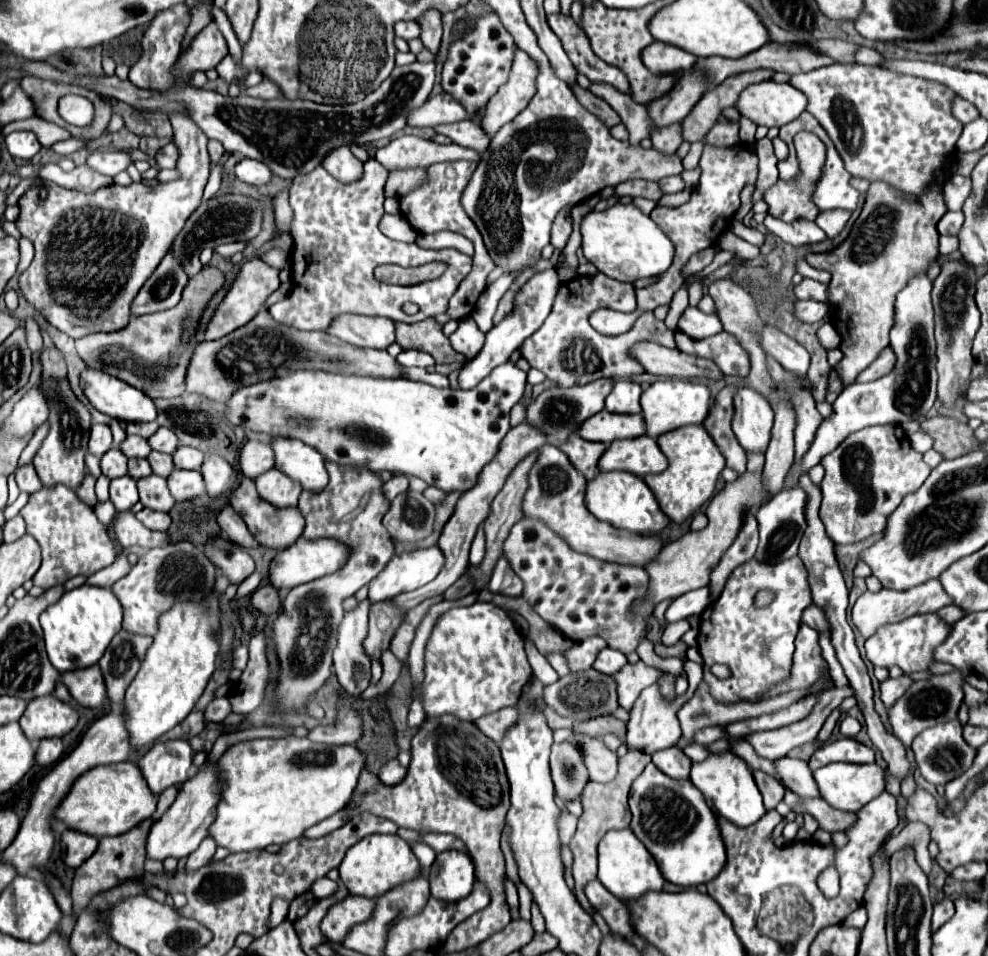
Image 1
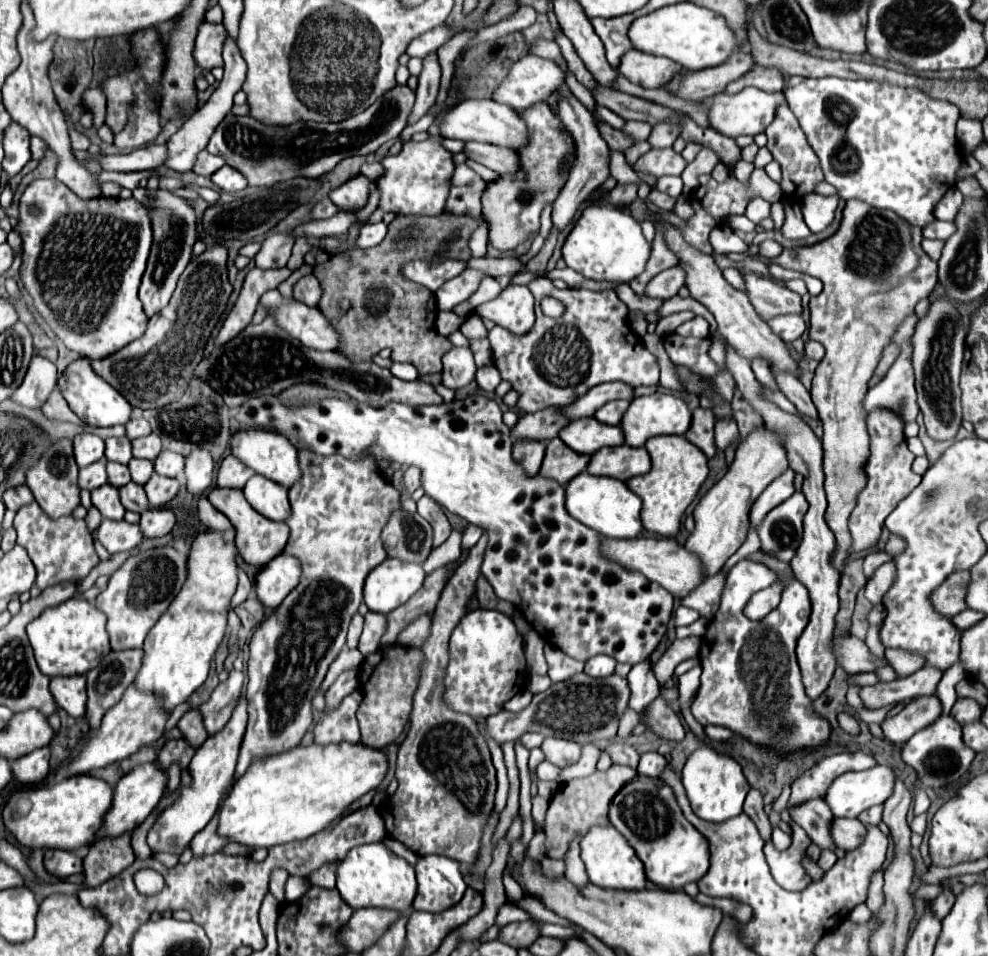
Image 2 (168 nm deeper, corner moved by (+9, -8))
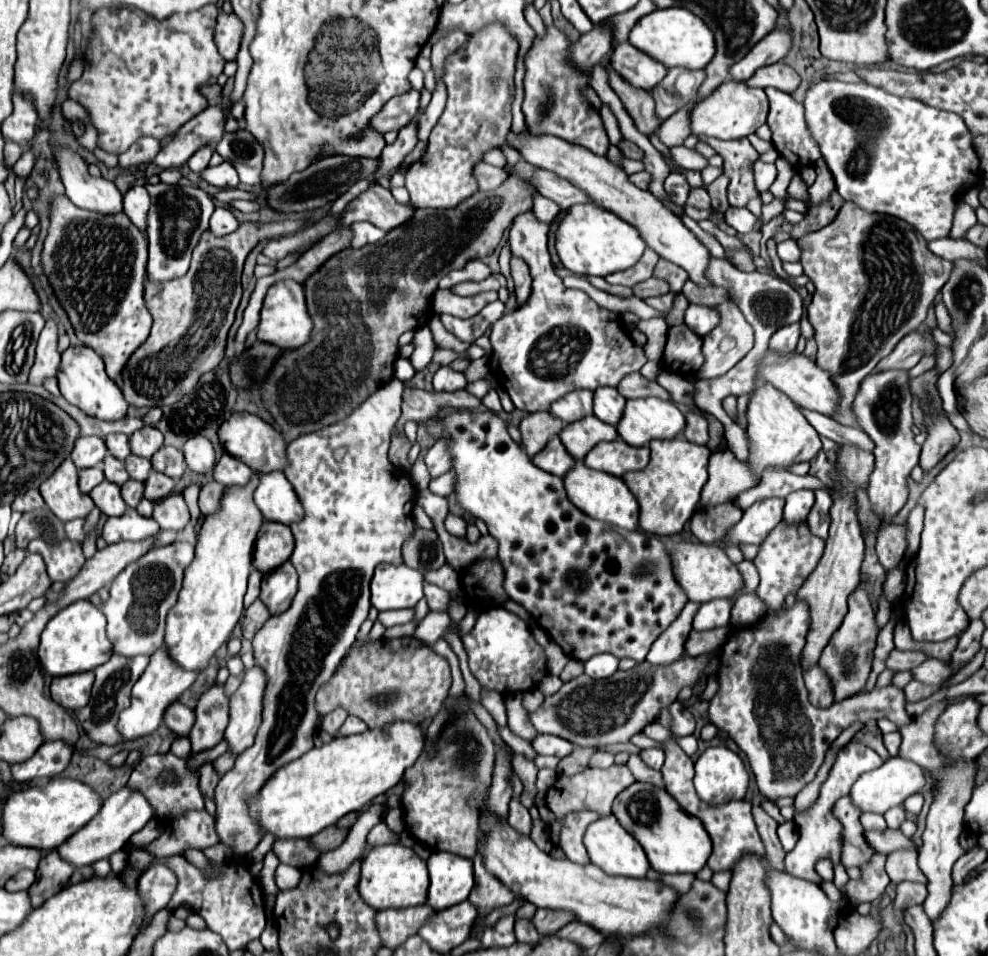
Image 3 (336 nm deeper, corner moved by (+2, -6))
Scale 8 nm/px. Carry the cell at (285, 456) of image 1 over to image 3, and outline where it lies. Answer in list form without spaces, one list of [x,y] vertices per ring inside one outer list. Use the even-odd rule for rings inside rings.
[[[241,412],[241,414],[233,414],[233,418],[229,418],[229,422],[225,422],[225,426],[221,426],[221,444],[225,446],[225,450],[229,454],[233,454],[235,458],[239,458],[241,462],[245,462],[253,472],[265,474],[265,472],[275,472],[275,470],[285,470],[289,466],[289,456],[287,456],[287,442],[283,438],[283,434],[279,430],[275,430],[271,424],[267,424],[265,420],[261,420],[259,416]]]

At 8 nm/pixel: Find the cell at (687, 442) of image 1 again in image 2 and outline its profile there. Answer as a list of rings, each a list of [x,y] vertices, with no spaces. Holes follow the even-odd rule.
[[[654,436],[644,444],[644,448],[650,454],[652,468],[648,474],[630,478],[626,486],[642,500],[644,530],[670,538],[678,534],[682,514],[692,504],[702,482],[708,476],[708,458],[684,436]]]

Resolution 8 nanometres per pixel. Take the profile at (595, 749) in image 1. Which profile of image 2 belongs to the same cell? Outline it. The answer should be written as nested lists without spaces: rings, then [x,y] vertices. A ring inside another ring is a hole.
[[[544,738],[544,742],[540,744],[540,750],[544,752],[546,760],[560,768],[578,762],[580,748],[582,748],[580,744],[574,744],[570,740],[562,740],[562,738]]]

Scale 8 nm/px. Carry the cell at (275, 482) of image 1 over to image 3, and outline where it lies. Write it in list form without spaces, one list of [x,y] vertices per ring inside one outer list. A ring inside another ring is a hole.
[[[283,472],[261,474],[259,486],[253,494],[257,508],[261,510],[265,520],[275,520],[281,524],[299,522],[303,518],[301,502]]]

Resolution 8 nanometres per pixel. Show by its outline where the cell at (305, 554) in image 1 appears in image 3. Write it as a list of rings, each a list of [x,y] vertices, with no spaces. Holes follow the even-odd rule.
[[[289,560],[263,576],[259,598],[265,602],[271,614],[285,612],[291,606],[295,594],[297,594],[297,572]]]

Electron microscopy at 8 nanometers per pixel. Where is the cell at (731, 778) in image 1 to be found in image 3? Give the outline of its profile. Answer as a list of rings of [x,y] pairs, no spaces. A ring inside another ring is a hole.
[[[707,748],[695,762],[695,790],[709,806],[743,800],[749,788],[749,772],[743,760],[729,748]]]

